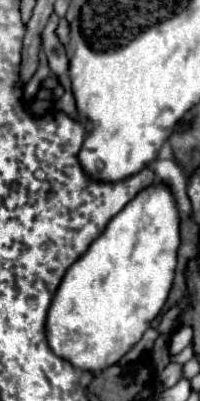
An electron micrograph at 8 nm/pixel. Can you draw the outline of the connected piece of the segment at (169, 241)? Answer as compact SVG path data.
M167 186L141 190L67 270L47 314L49 348L73 368L101 372L117 364L161 312L177 266L179 212Z

